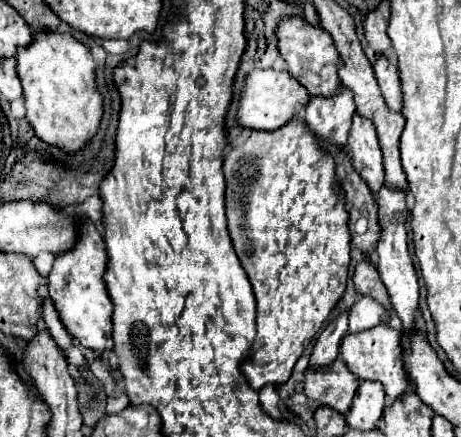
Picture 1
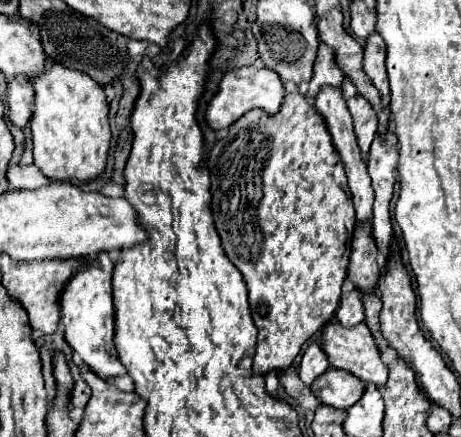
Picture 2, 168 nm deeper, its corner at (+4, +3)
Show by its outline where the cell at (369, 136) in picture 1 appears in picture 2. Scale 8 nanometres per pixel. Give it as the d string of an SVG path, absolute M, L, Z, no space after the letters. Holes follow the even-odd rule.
M343 81L341 89L343 89L343 97L349 105L351 117L353 117L353 127L355 127L355 135L359 141L361 157L367 163L369 161L369 145L373 143L375 133L377 133L377 115L373 113L373 107L357 93L357 89L353 89L351 81Z

